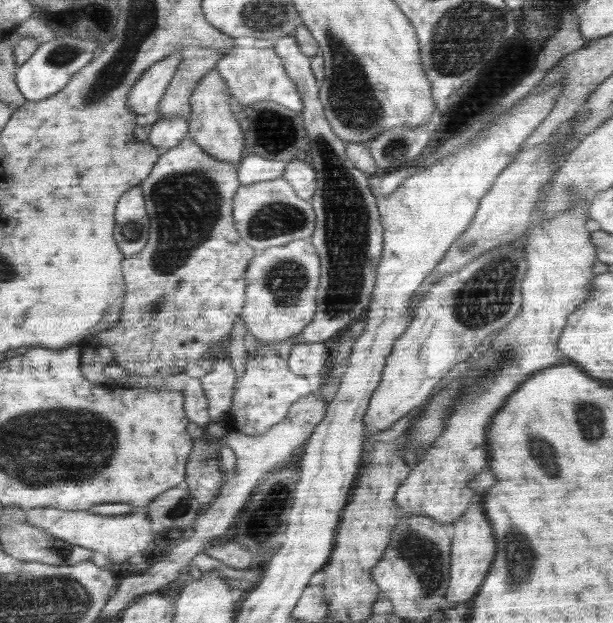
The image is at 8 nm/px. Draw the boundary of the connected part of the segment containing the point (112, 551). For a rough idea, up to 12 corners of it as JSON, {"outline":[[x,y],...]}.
{"outline":[[37,507],[56,538],[128,564],[157,551],[146,507],[132,514]]}

